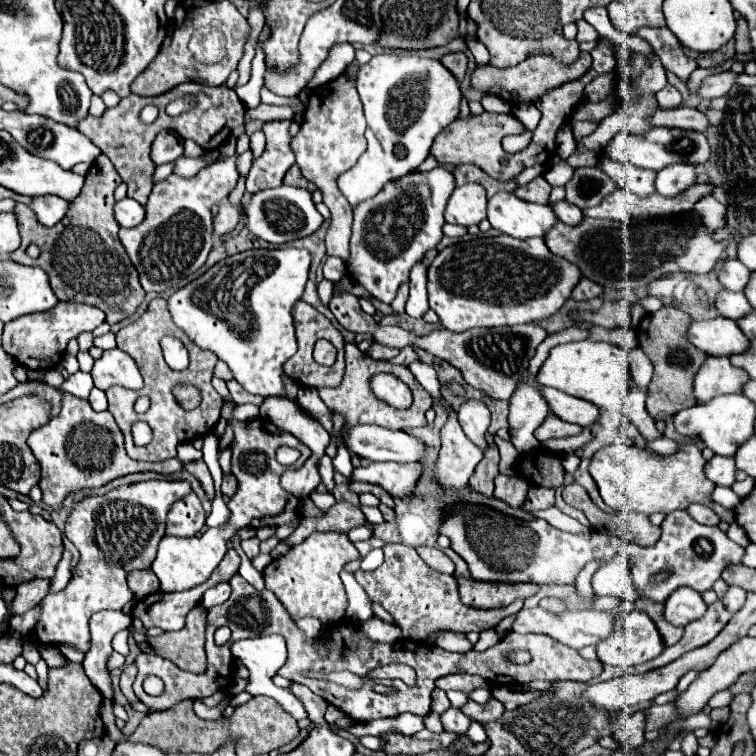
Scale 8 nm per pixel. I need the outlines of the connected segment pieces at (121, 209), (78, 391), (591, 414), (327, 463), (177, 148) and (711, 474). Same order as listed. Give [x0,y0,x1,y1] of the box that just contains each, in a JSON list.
[[114,198,146,228],[62,372,94,400],[540,386,598,426],[318,456,334,492],[152,130,184,164],[706,456,736,486]]

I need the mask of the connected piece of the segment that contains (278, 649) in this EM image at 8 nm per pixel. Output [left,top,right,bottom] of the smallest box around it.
[230,634,308,720]

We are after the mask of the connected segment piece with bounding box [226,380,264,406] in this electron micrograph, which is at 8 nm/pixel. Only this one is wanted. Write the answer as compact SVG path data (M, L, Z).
M230 380L230 382L226 382L226 384L228 384L228 390L230 390L230 398L232 398L236 404L246 404L246 402L250 402L250 404L260 406L260 402L264 400L262 396L254 396L254 394L246 392L236 380Z

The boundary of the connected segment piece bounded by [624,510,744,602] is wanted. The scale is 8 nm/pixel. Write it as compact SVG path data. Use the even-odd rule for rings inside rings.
M672 512L666 516L662 522L662 536L654 546L638 546L638 544L628 544L624 542L626 552L630 558L636 558L634 566L634 582L640 588L644 598L650 598L654 602L666 602L666 598L680 586L690 586L696 592L710 590L712 584L720 578L722 570L728 564L736 564L744 556L744 548L732 542L718 526L704 526L696 524L694 518L684 512ZM658 572L668 572L668 578L662 582L652 582L652 576Z

